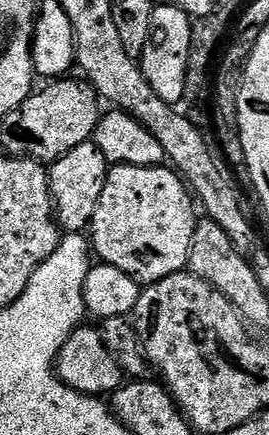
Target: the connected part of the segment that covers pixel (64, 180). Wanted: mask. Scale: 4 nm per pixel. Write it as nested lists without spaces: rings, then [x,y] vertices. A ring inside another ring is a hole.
[[[91,140],[79,144],[79,148],[71,148],[71,152],[67,152],[48,167],[53,212],[62,231],[79,234],[90,229],[110,169],[111,164]]]

